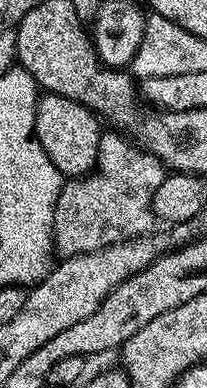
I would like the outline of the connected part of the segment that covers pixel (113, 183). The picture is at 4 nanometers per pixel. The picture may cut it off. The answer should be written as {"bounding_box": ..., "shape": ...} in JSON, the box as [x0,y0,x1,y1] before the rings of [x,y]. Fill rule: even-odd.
{"bounding_box":[53,132,167,258],"shape":[[[102,132],[93,170],[83,177],[66,180],[61,186],[61,194],[55,203],[53,247],[62,258],[106,249],[108,245],[117,245],[121,241],[132,241],[134,237],[146,236],[154,228],[153,200],[155,191],[159,191],[159,183],[163,183],[167,175],[167,167],[154,153],[141,148],[136,140],[129,138],[128,141],[124,132],[113,132],[117,133]]]}

